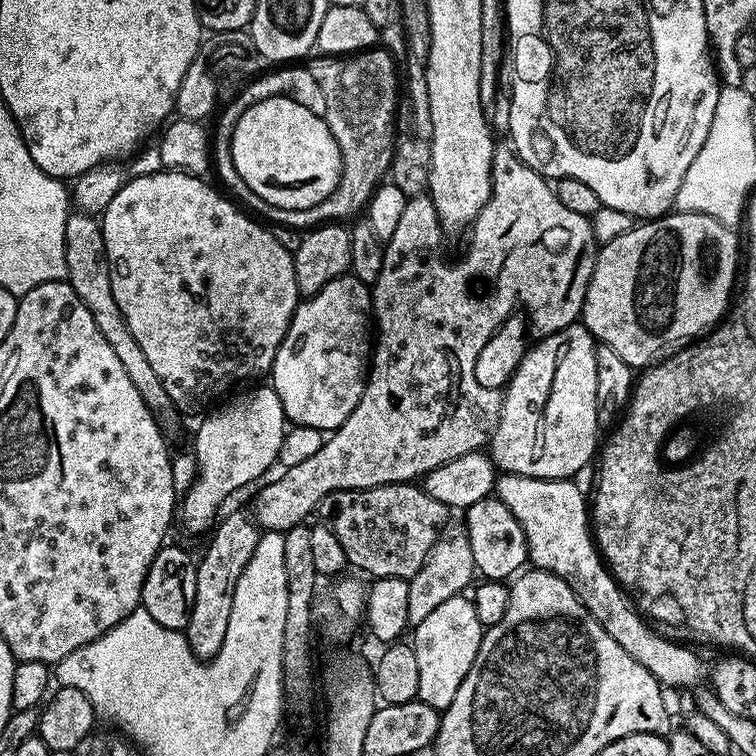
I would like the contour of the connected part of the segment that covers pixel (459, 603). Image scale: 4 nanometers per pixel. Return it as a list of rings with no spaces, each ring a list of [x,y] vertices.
[[[461,594],[442,602],[442,606],[415,625],[416,637],[410,640],[414,654],[418,654],[418,699],[431,708],[443,710],[454,702],[462,678],[476,661],[480,643],[485,634],[484,625],[478,622],[478,610],[474,610],[471,599]]]

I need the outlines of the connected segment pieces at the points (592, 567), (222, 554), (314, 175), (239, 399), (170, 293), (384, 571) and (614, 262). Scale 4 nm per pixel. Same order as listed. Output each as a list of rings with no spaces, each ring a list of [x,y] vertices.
[[[513,472],[501,475],[494,489],[496,499],[510,506],[510,514],[518,518],[528,543],[528,559],[544,572],[552,572],[562,578],[574,590],[574,594],[594,614],[594,618],[665,689],[695,689],[706,680],[706,664],[699,660],[684,644],[671,644],[655,632],[630,599],[629,593],[618,583],[606,567],[590,527],[590,504],[584,501],[584,492],[575,479],[543,480],[519,476]]]
[[[232,512],[226,516],[215,525],[211,533],[212,541],[209,542],[204,557],[199,557],[194,606],[190,610],[190,622],[182,629],[182,636],[188,639],[189,650],[200,662],[212,660],[218,650],[222,650],[222,642],[226,642],[226,630],[230,626],[230,606],[234,606],[234,590],[238,586],[238,578],[242,578],[242,570],[246,570],[246,562],[250,562],[262,535],[249,513],[247,516],[244,512]]]
[[[291,95],[271,96],[262,102],[258,102],[254,106],[250,106],[238,117],[231,125],[232,128],[232,156],[230,163],[234,166],[234,170],[238,170],[238,178],[242,178],[242,182],[246,182],[246,186],[258,198],[262,198],[264,203],[270,206],[282,206],[282,210],[310,210],[314,206],[318,206],[318,202],[322,202],[326,198],[330,198],[330,194],[338,186],[338,178],[342,174],[342,154],[338,150],[338,142],[334,142],[334,134],[330,134],[330,126],[324,121],[323,115],[319,111],[316,112],[312,108],[307,108],[304,104],[299,104],[296,100],[291,100]]]
[[[260,386],[249,387],[244,390],[249,392],[241,396],[233,395],[224,402],[229,404],[221,403],[212,410],[217,412],[209,411],[203,417],[205,420],[196,432],[196,468],[200,473],[192,489],[185,496],[183,493],[178,508],[179,523],[181,520],[188,532],[207,533],[217,523],[220,507],[227,502],[228,496],[254,483],[272,463],[275,465],[279,461],[286,431],[284,407],[271,386],[256,387]]]
[[[159,171],[152,172],[149,176],[133,175],[124,183],[122,190],[114,194],[110,206],[106,206],[106,210],[102,213],[100,229],[108,251],[110,286],[114,286],[114,302],[118,302],[118,310],[122,310],[122,318],[126,318],[126,326],[130,326],[130,334],[134,334],[138,346],[142,346],[142,354],[146,354],[150,367],[154,369],[154,374],[158,374],[162,386],[166,386],[166,394],[170,394],[172,403],[181,413],[200,411],[203,413],[209,406],[227,397],[233,391],[231,388],[235,384],[247,385],[249,382],[259,381],[256,380],[259,376],[267,377],[271,373],[272,363],[278,354],[278,346],[284,341],[292,315],[295,314],[296,306],[301,303],[302,297],[298,290],[298,282],[294,278],[292,253],[285,250],[282,242],[278,242],[278,238],[274,238],[271,230],[267,227],[264,229],[263,223],[255,224],[247,216],[249,215],[247,211],[239,212],[235,208],[237,205],[219,187],[211,188],[207,184],[207,179],[193,176],[190,172]]]
[[[412,482],[331,492],[318,510],[338,536],[353,569],[356,567],[372,578],[402,578],[407,581],[422,570],[450,516],[449,508],[430,498],[423,487]]]
[[[673,211],[671,214],[665,214],[657,219],[637,223],[628,232],[605,243],[597,251],[594,274],[590,278],[584,299],[582,323],[590,329],[599,343],[610,346],[610,350],[614,350],[614,354],[618,354],[618,358],[622,358],[622,362],[629,364],[633,370],[643,370],[660,363],[676,349],[685,347],[689,342],[703,337],[705,333],[715,328],[729,311],[734,300],[734,289],[738,284],[738,265],[742,260],[742,244],[741,241],[740,244],[736,241],[736,234],[733,229],[728,228],[722,222],[718,222],[714,217],[701,212]]]

